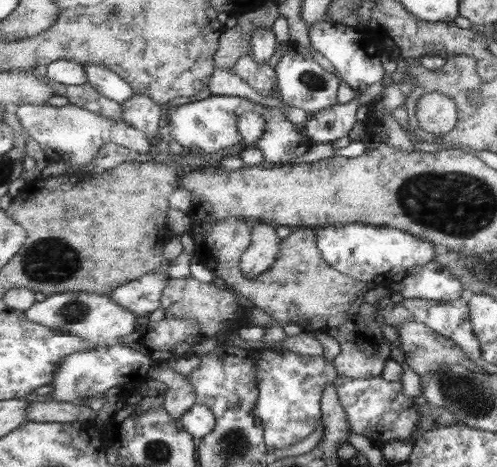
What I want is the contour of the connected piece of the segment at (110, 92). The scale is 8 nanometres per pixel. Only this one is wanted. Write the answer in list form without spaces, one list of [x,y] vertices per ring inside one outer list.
[[[93,62],[83,65],[87,71],[87,82],[103,96],[123,105],[123,102],[131,100],[136,95],[131,84],[107,66],[93,64]]]

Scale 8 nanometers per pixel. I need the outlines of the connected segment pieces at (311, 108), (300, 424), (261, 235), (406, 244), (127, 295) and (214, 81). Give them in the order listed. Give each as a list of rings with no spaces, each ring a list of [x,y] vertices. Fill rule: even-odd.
[[[289,43],[287,51],[283,53],[280,61],[276,64],[278,89],[283,101],[287,105],[302,109],[308,116],[324,108],[337,105],[342,78],[321,68],[308,50],[306,51],[307,56],[303,56],[301,52],[297,52],[297,48],[299,46]]]
[[[289,350],[253,351],[257,365],[260,398],[253,414],[263,420],[266,444],[279,451],[305,440],[323,424],[322,396],[326,385],[338,380],[338,371],[330,360],[323,356],[309,358]]]
[[[260,222],[253,224],[253,240],[241,255],[240,267],[245,277],[255,277],[267,272],[281,252],[283,238],[277,236],[277,226]]]
[[[329,224],[317,227],[317,244],[323,258],[339,272],[358,281],[374,285],[390,277],[400,276],[413,266],[425,266],[441,251],[439,247],[419,237],[393,227],[353,224]]]
[[[165,274],[141,276],[109,293],[113,301],[131,309],[137,316],[151,316],[162,307],[162,298],[169,277]]]
[[[216,68],[208,88],[211,94],[215,96],[240,96],[259,104],[263,100],[263,95],[249,86],[245,80],[237,76],[231,69]]]

